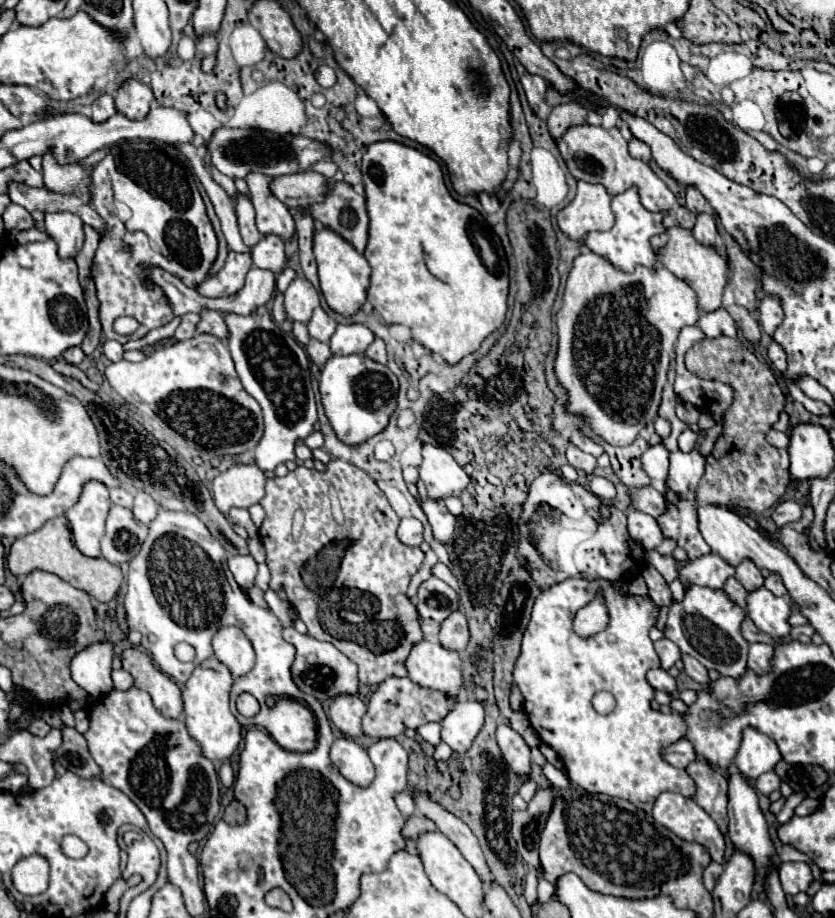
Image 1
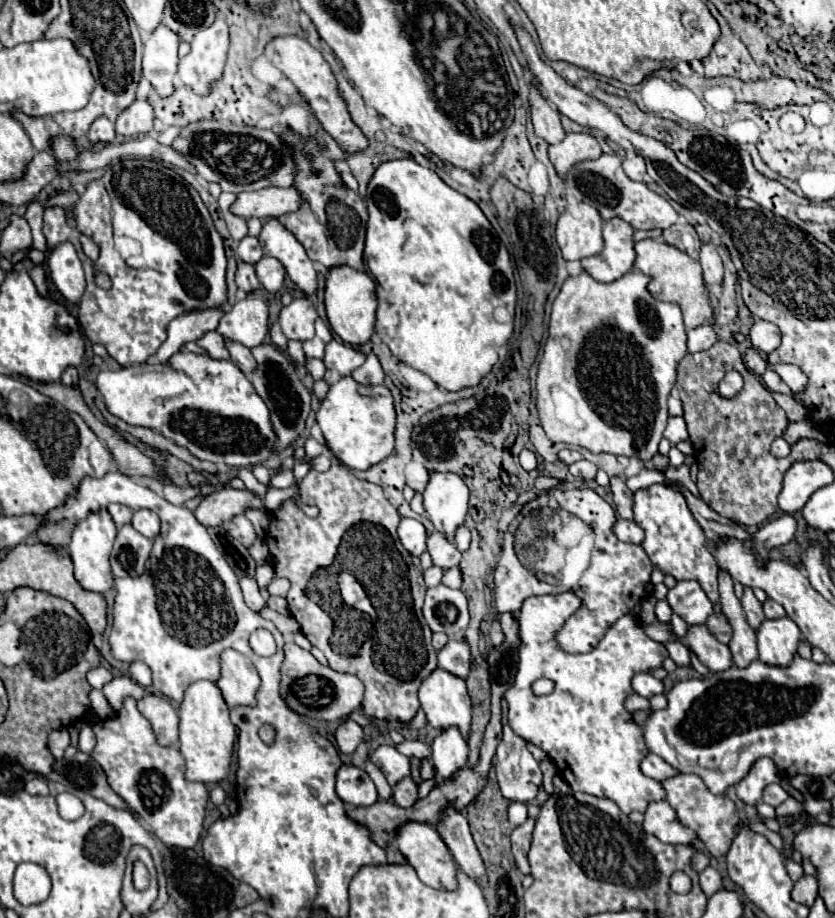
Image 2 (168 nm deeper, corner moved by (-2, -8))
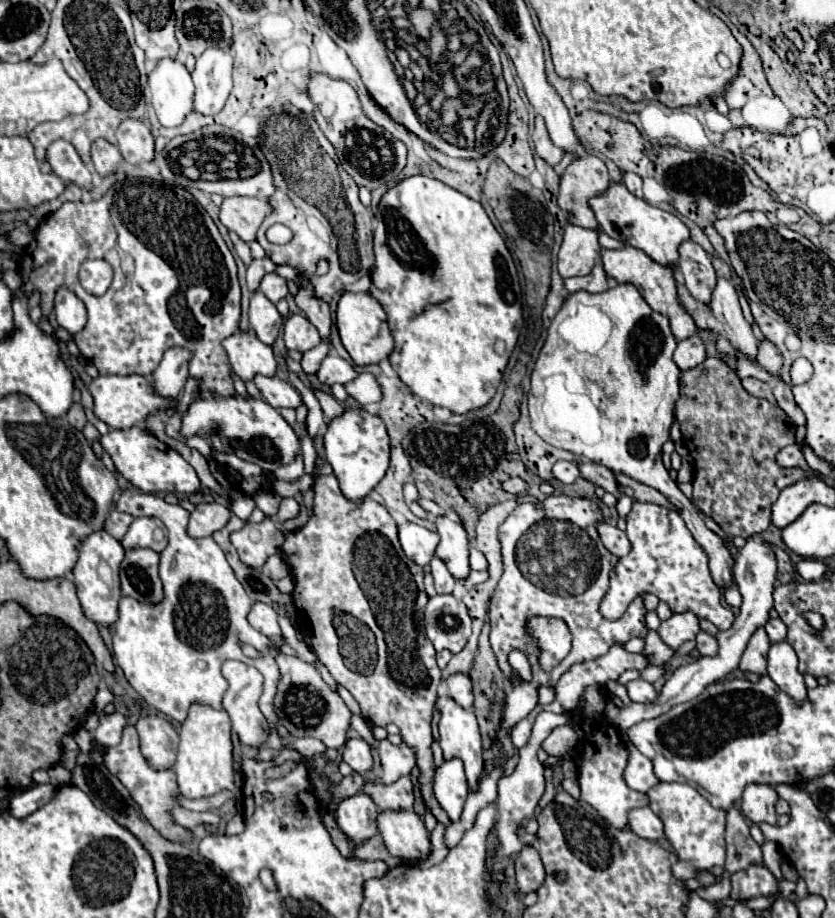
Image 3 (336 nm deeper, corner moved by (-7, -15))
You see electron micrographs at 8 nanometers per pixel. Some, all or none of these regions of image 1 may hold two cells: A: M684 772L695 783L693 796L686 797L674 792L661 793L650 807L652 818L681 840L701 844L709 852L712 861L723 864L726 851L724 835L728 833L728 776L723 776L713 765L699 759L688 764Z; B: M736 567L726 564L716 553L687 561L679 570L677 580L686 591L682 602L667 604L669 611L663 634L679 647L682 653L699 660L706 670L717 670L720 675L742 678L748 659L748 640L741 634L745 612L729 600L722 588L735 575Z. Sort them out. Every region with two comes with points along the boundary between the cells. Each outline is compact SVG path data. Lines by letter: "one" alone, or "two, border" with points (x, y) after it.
A: two, border (692, 797), (713, 820), (723, 835)
B: two, border (721, 589), (692, 584), (686, 591)

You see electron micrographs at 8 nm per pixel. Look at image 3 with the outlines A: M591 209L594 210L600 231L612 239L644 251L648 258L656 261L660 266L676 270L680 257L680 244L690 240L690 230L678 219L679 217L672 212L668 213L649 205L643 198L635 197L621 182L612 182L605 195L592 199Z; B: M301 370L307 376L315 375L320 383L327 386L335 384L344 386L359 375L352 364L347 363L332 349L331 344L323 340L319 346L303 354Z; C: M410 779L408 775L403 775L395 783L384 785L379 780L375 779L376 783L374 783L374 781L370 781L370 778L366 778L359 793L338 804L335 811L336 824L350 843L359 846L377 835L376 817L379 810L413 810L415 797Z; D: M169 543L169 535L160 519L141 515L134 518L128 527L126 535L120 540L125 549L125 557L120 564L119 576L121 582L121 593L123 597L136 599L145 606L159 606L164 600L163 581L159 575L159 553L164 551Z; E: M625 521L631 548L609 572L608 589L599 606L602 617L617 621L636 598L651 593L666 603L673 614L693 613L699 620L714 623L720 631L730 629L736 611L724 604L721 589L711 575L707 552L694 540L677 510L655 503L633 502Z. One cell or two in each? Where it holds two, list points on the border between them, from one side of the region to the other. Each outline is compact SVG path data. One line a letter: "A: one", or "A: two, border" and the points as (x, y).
A: one
B: two, border (332, 349), (321, 361), (315, 374)
C: two, border (360, 792), (363, 792), (379, 809)
D: two, border (125, 550), (148, 548), (158, 553)
E: one

